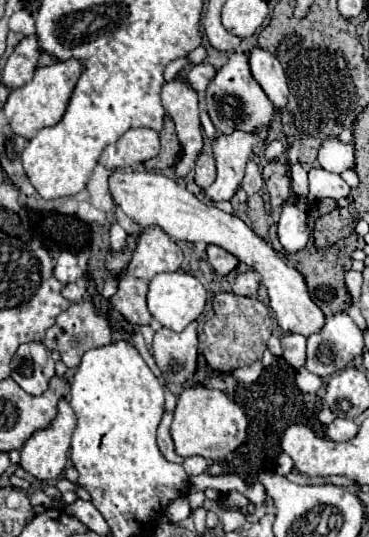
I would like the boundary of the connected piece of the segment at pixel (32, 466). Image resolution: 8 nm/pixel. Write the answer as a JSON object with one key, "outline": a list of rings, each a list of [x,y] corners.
{"outline":[[[65,397],[59,399],[57,403],[57,415],[53,417],[51,425],[45,427],[45,429],[39,429],[35,431],[27,441],[25,445],[21,447],[21,467],[31,473],[33,477],[41,479],[41,481],[55,481],[63,469],[65,469],[65,463],[67,463],[67,453],[69,453],[69,443],[71,443],[71,435],[75,431],[75,425],[77,425],[77,417],[73,413],[73,409],[69,407],[69,401]]]}

